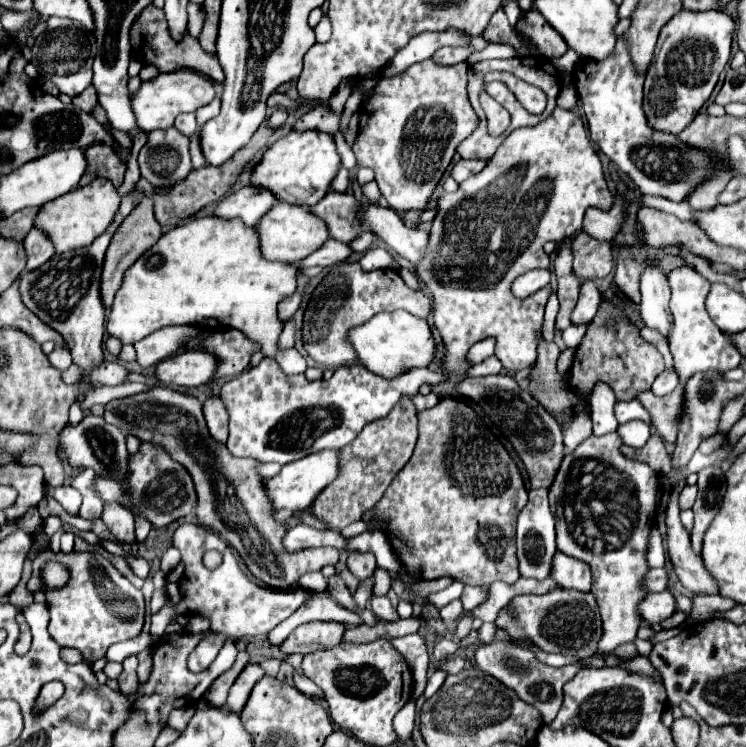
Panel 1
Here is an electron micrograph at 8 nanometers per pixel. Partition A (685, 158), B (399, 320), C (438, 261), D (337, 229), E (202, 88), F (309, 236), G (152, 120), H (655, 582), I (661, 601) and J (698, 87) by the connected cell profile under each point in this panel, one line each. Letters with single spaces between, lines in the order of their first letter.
A
B
C
D
E G
F
H
I
J

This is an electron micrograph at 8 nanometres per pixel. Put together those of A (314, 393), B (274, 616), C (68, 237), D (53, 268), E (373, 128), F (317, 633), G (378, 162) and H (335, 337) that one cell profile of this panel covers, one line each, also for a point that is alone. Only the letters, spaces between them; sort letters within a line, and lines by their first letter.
A
B
C
D
E G
F
H

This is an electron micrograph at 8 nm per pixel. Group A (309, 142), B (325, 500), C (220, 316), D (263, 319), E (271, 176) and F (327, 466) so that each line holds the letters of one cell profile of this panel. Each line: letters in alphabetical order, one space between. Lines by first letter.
A E
B
C D
F

